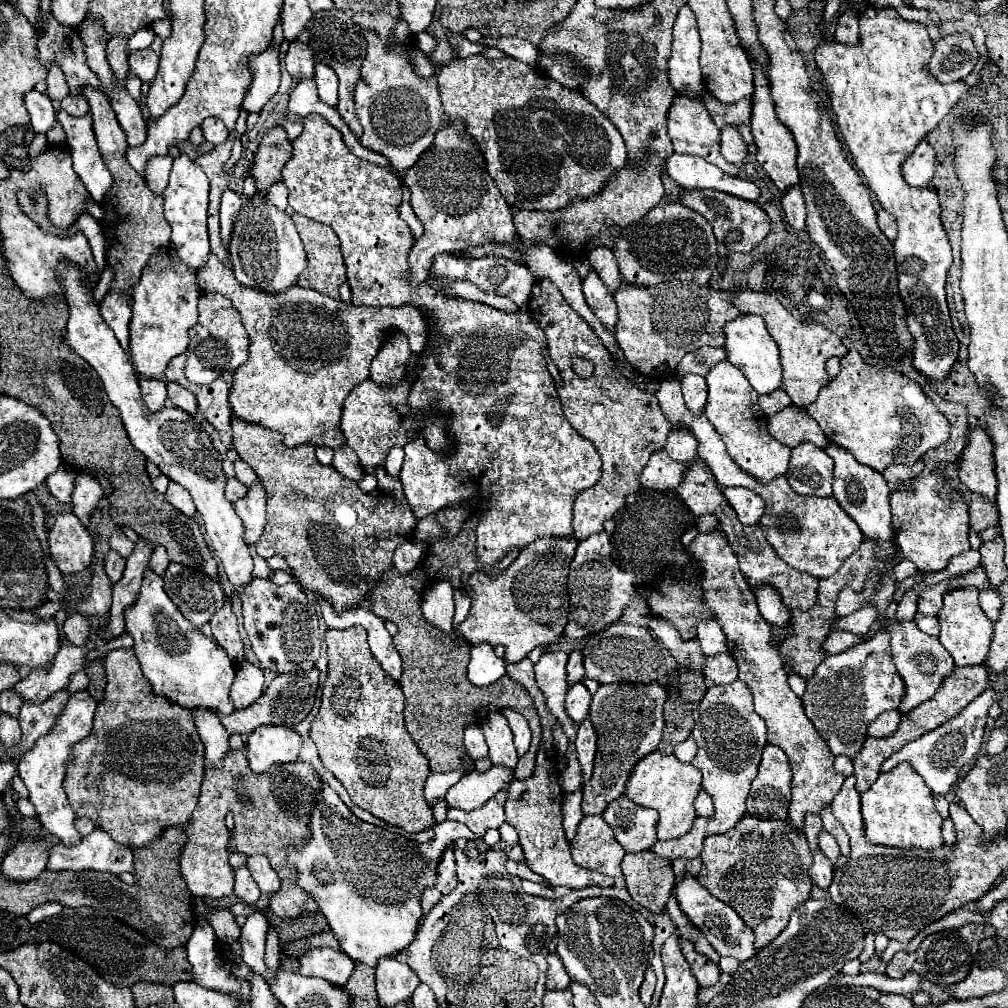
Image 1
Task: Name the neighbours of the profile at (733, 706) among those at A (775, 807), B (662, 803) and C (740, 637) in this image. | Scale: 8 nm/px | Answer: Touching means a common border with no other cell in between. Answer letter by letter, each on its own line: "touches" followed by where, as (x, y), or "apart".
A: touches (754, 777)
B: touches (682, 835)
C: touches (753, 707)

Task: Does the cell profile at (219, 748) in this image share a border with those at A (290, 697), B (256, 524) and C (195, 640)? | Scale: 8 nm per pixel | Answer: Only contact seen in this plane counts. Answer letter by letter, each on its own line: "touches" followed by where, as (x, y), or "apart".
A: touches (222, 723)
B: apart
C: touches (204, 708)

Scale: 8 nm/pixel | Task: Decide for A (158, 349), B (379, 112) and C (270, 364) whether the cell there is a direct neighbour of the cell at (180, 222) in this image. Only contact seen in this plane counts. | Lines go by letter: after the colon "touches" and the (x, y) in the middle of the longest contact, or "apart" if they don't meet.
A: touches (180, 259)
B: apart
C: touches (204, 263)

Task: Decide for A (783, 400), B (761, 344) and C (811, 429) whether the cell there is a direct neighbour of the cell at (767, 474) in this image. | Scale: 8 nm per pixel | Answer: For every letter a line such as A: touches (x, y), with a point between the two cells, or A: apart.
A: touches (760, 406)
B: touches (742, 374)
C: touches (774, 437)

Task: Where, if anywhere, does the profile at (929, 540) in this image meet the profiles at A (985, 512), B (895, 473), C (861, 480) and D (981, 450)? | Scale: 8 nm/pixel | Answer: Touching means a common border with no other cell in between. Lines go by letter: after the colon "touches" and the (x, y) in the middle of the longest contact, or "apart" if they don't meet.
A: touches (967, 509)
B: touches (911, 480)
C: touches (891, 519)
D: touches (962, 484)

